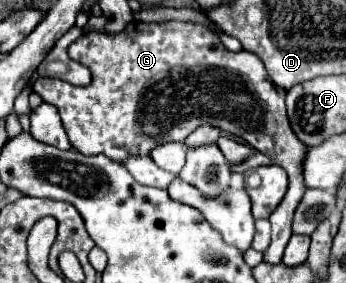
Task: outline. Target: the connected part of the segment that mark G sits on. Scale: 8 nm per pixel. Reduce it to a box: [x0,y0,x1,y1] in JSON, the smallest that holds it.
[33,21,307,263]

